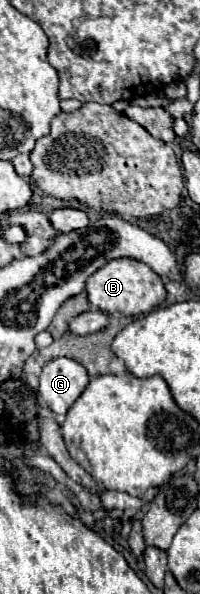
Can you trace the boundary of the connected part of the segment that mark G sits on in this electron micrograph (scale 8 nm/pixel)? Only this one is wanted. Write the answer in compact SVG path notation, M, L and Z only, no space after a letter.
M68 357L52 359L40 373L40 397L56 415L66 415L86 385L86 369Z

